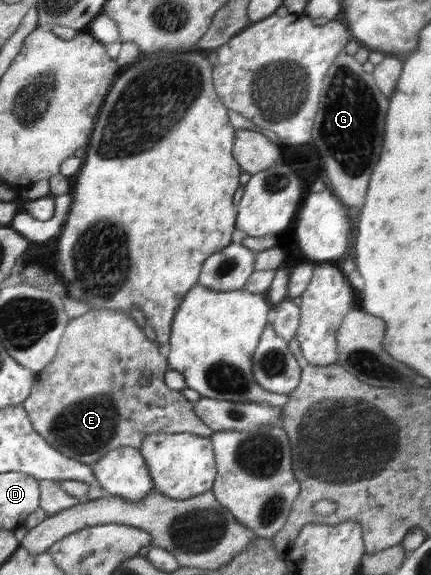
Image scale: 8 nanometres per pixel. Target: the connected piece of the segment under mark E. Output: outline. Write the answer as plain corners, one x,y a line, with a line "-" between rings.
92,310
69,320
54,358
36,374
31,394
21,404
33,429
49,446
68,458
92,466
108,451
124,447
139,449
143,438
149,434
191,432
212,436
213,430
194,412
196,402
188,401
180,391
166,386
167,358
160,355
159,345
145,335
134,318
116,310

